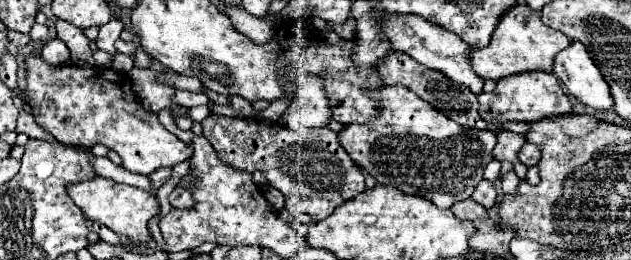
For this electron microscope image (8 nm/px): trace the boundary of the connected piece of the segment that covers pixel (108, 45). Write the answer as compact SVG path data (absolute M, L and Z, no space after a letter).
M112 16L112 20L110 20L108 24L104 24L104 26L100 28L100 32L98 32L98 38L96 38L96 46L98 46L100 50L108 52L112 60L114 60L114 54L116 54L114 42L120 38L120 32L122 32L122 30L124 30L122 22L120 22L120 20L116 20L116 18Z

